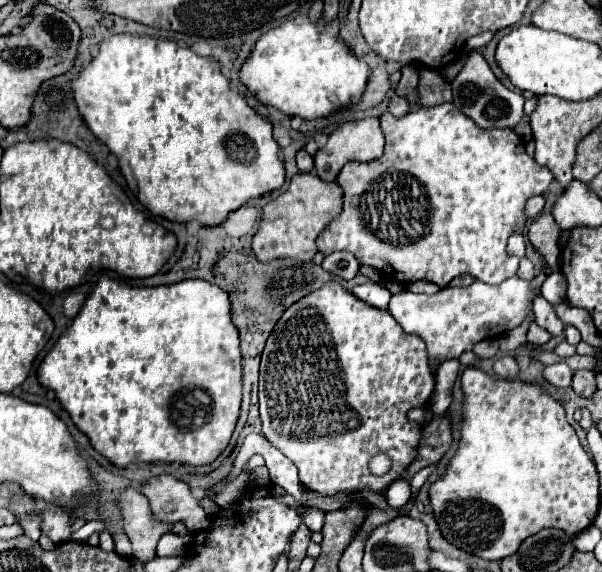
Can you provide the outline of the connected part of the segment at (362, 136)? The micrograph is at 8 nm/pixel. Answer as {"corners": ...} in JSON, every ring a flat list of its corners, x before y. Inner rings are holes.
{"corners":[[367,116,361,120,351,120,345,122,343,126,339,126,327,140,327,144,315,154,315,172,321,180,335,180,337,174,341,172,341,168,349,162,349,160,359,160,359,162,369,162,375,160,383,154,383,146,385,146,385,136,379,124,379,118]]}

